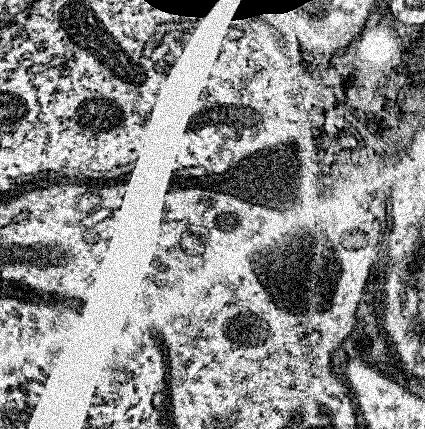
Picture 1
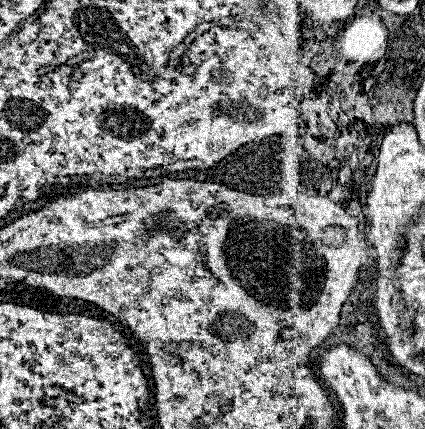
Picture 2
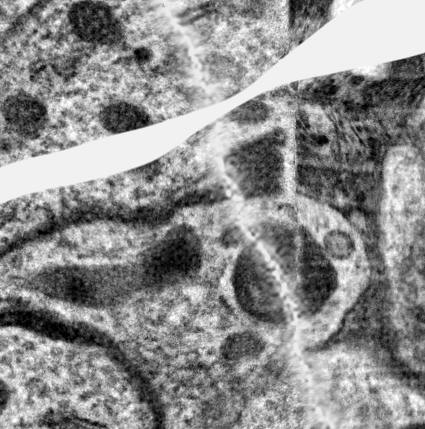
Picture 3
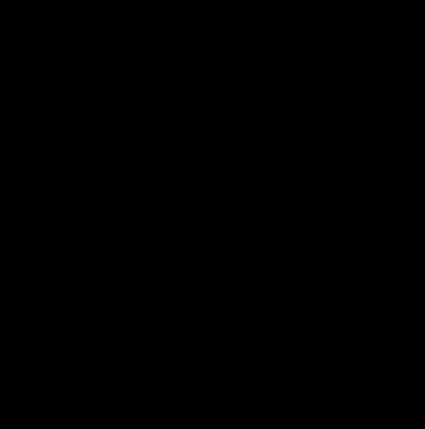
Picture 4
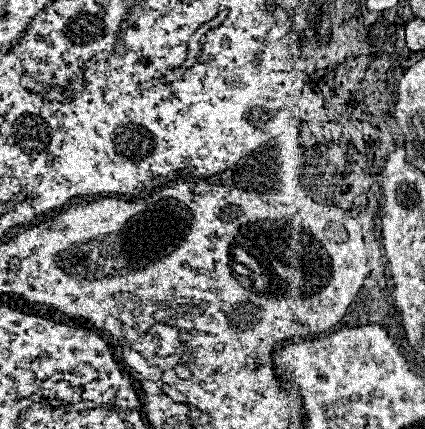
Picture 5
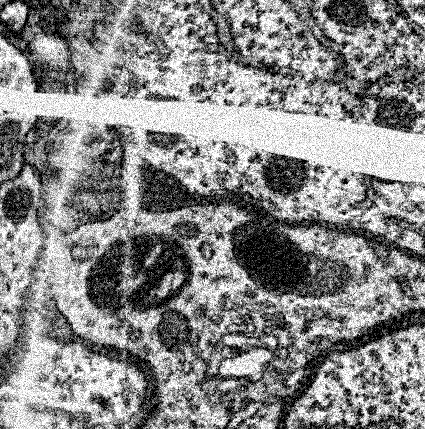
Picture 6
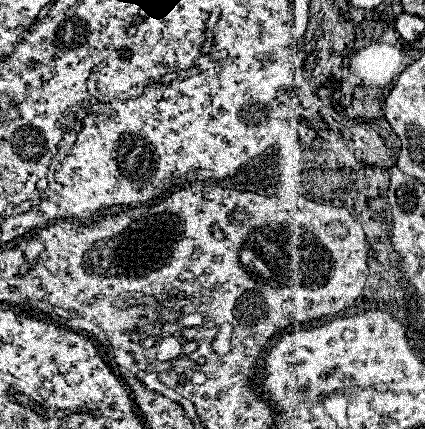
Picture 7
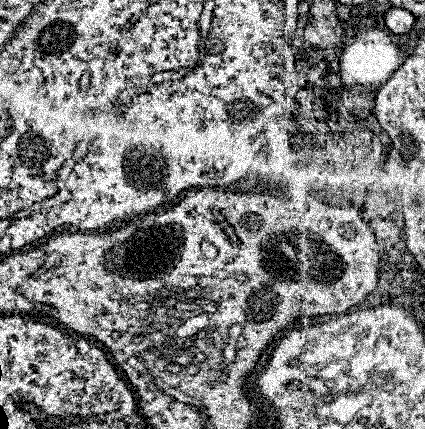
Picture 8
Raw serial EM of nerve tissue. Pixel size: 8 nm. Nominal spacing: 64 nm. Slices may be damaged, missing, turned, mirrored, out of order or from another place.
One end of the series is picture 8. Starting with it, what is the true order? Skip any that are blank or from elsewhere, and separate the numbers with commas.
8, 7, 6, 5, 3, 2, 1

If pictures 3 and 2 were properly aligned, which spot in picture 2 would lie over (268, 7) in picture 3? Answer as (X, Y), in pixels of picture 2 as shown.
(274, 24)

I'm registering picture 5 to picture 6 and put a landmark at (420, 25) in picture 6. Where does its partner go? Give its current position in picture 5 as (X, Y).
(6, 47)

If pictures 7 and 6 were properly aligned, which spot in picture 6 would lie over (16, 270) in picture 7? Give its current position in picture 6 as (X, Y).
(405, 283)

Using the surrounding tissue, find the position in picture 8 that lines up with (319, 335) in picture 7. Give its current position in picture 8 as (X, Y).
(328, 337)

